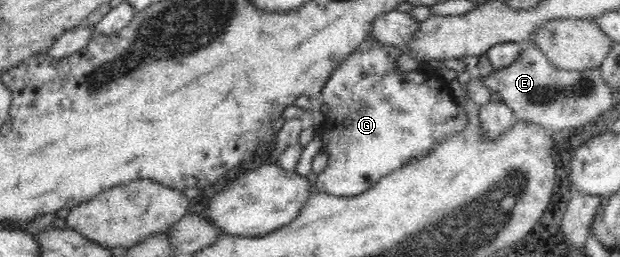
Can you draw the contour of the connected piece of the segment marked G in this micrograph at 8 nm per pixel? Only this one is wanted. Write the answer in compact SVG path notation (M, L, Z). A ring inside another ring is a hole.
M369 37L364 39L354 52L351 52L346 58L343 58L334 69L334 72L330 73L326 84L323 86L323 89L321 89L321 101L325 104L327 103L330 110L326 113L326 115L324 115L324 120L322 121L320 127L316 130L319 132L322 147L327 152L327 155L329 155L329 158L325 169L317 177L314 187L316 191L333 194L334 196L339 197L356 196L357 194L363 193L364 191L367 191L367 189L372 188L373 185L375 185L380 179L383 179L383 177L393 173L393 171L397 171L397 169L401 169L401 167L409 165L409 161L419 159L419 157L425 157L435 144L447 139L447 137L451 137L451 135L455 135L455 133L459 133L461 129L465 129L465 125L468 123L467 111L465 111L463 105L459 105L457 103L455 97L452 95L451 88L449 86L451 81L447 81L439 75L433 67L430 71L417 71L416 69L410 72L394 72L393 68L395 67L395 61L397 61L398 57L401 57L401 54L403 54L402 48L389 46Z

